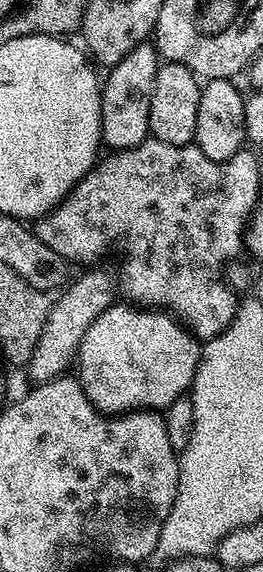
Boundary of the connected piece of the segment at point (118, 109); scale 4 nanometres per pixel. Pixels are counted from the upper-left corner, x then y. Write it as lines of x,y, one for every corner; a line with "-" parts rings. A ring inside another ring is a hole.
151,41
139,42
128,55
109,69
108,78
105,77
101,87
100,98
100,123
101,141
110,146
109,149
119,150
136,147
138,143
144,142
149,137
150,101
153,100
157,69
162,59
156,52
156,47

